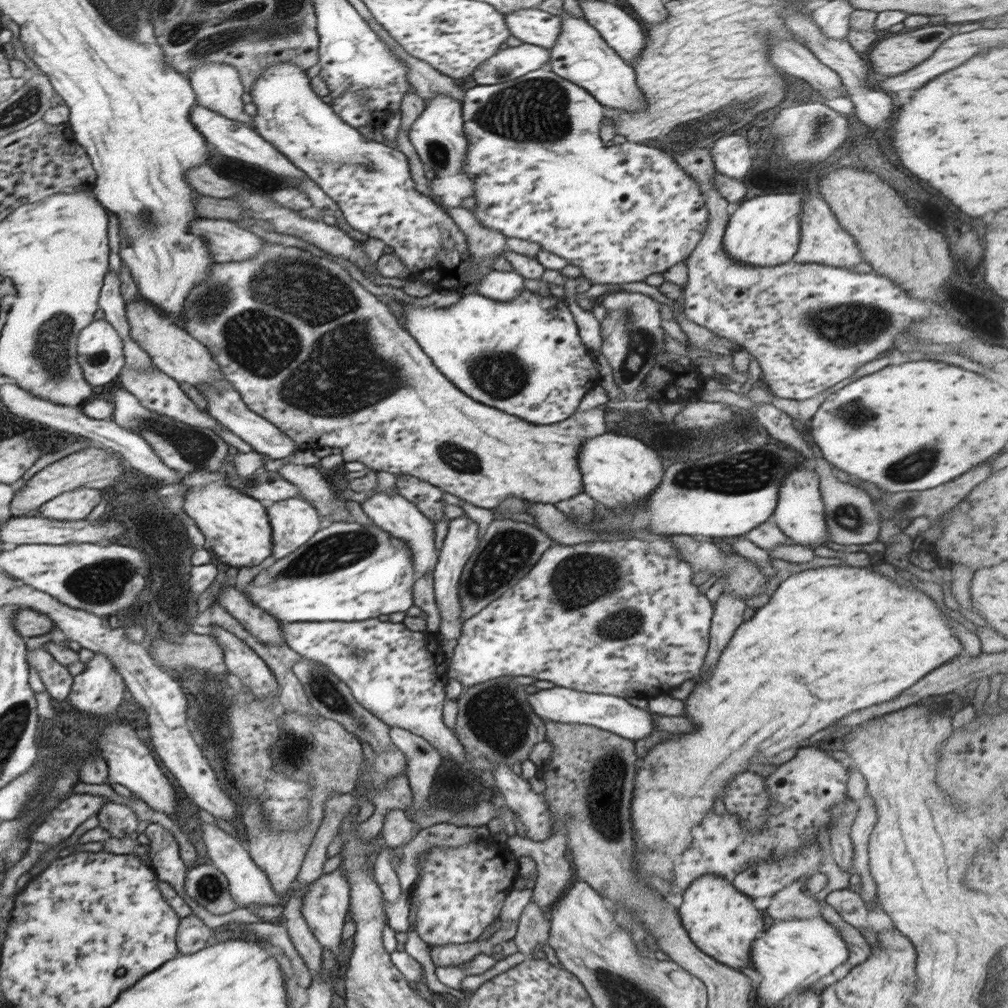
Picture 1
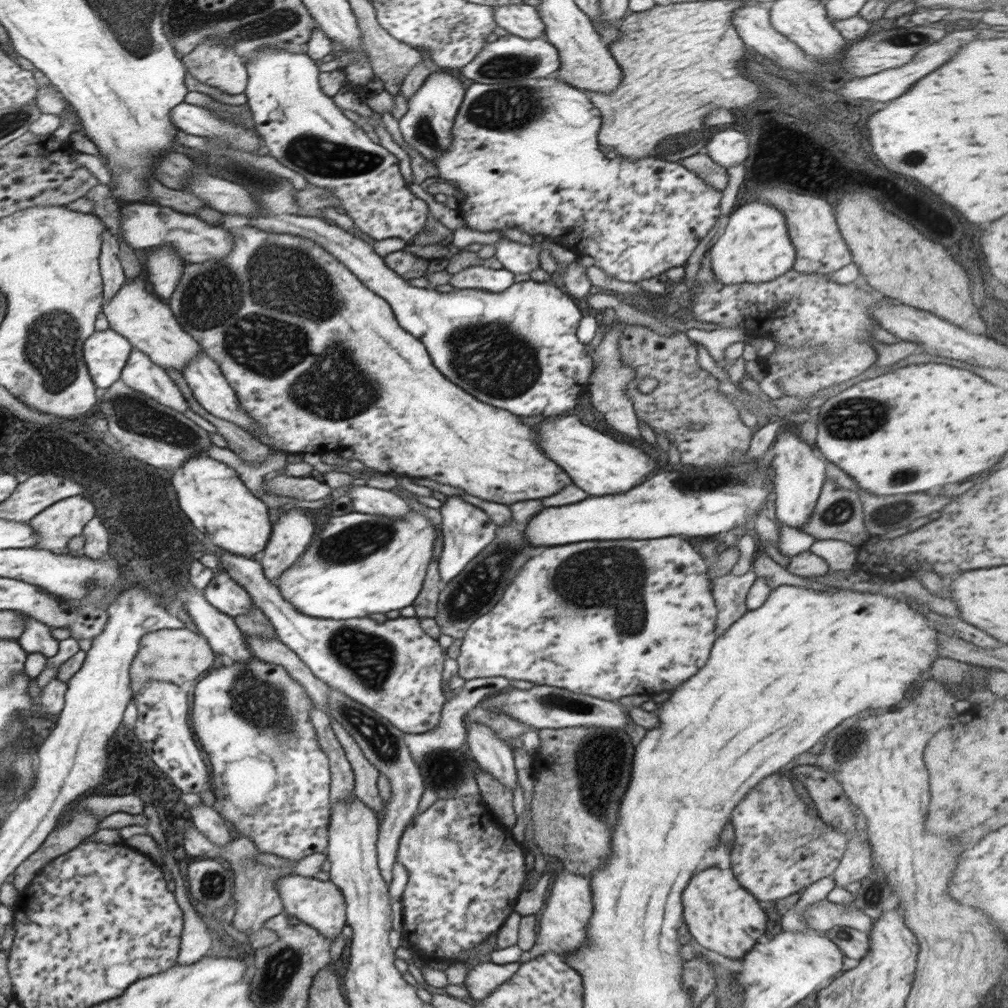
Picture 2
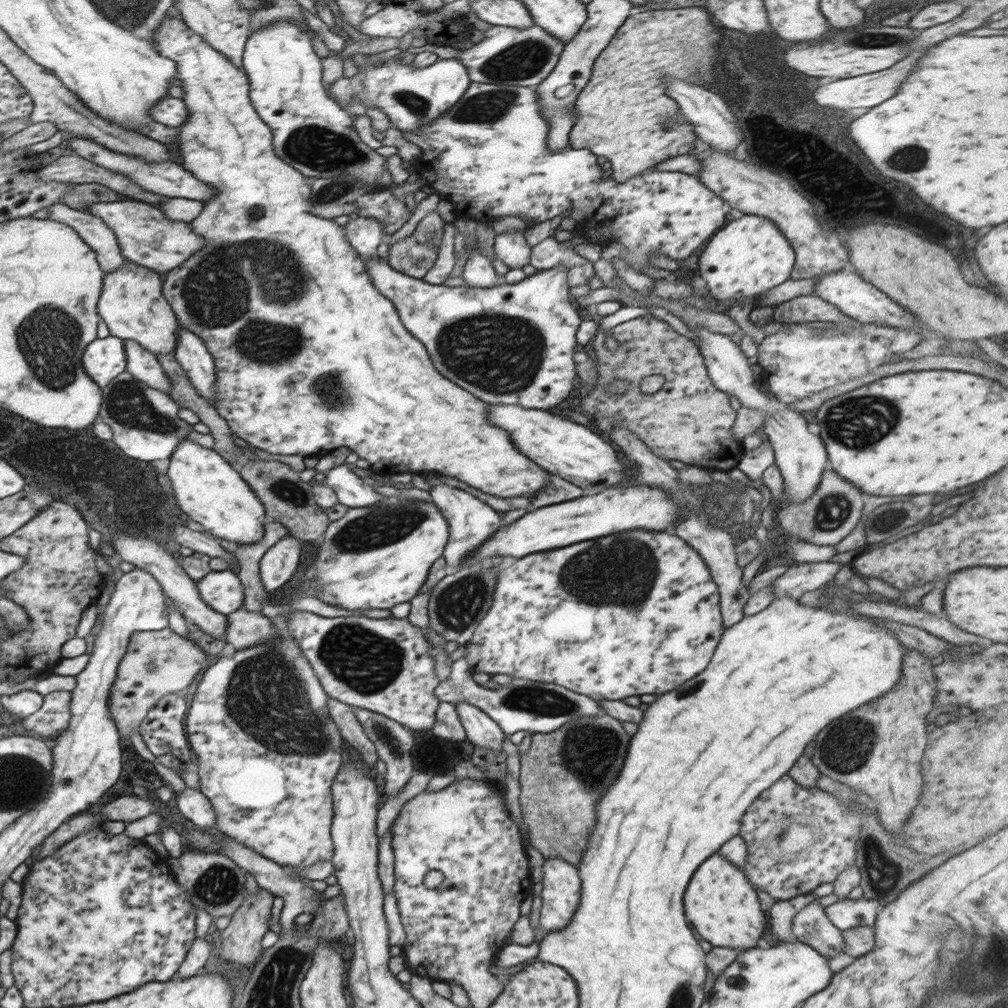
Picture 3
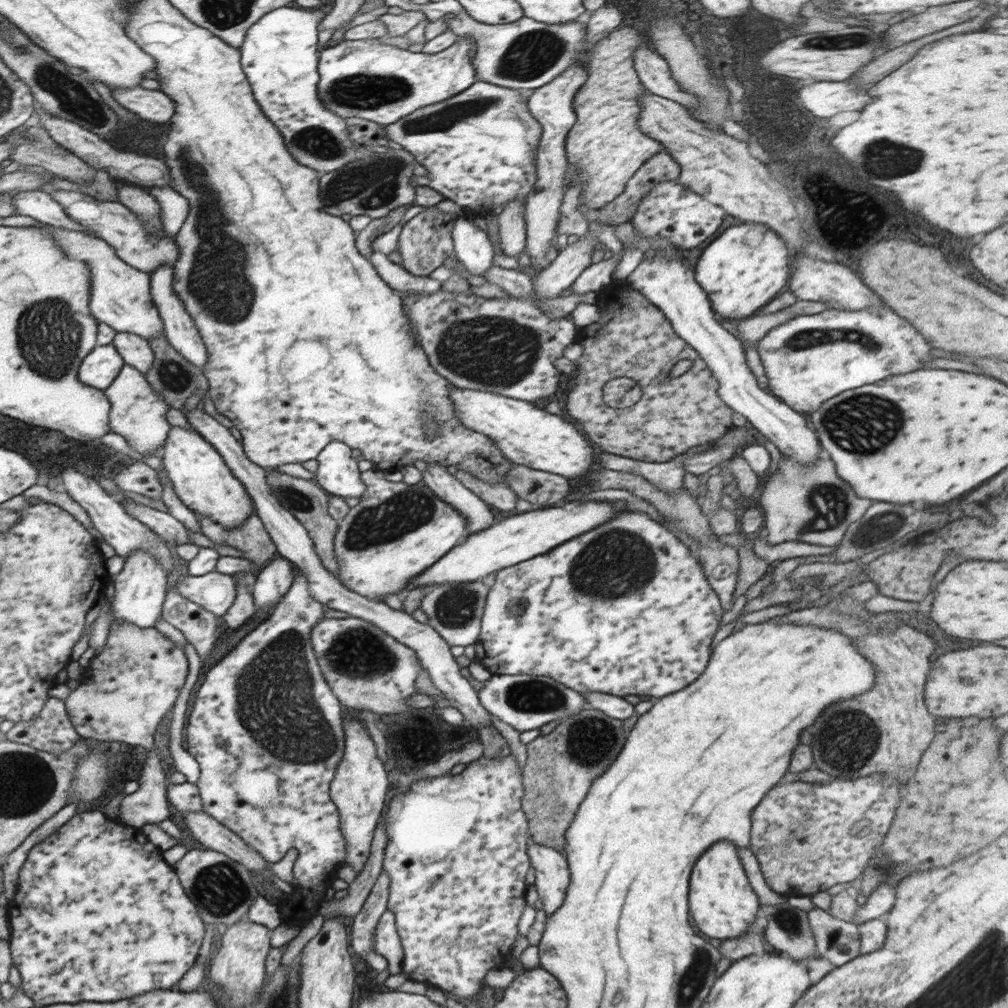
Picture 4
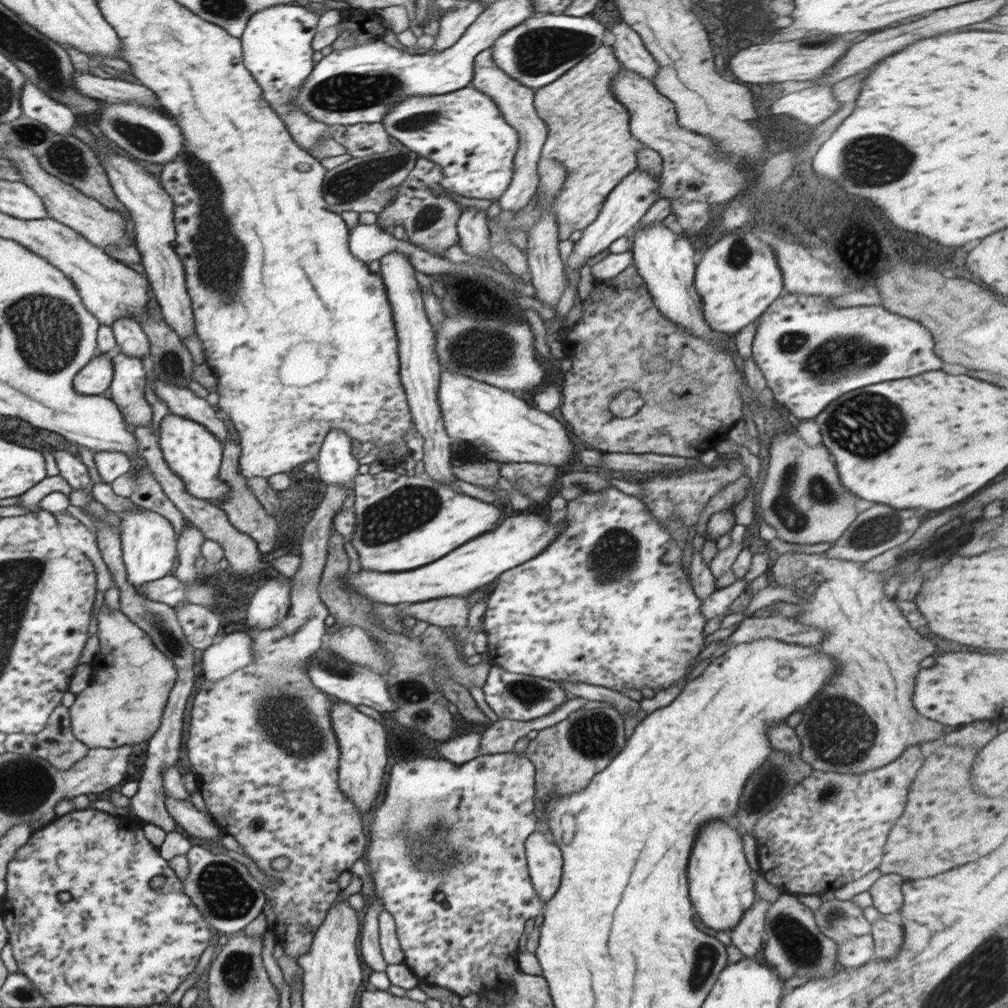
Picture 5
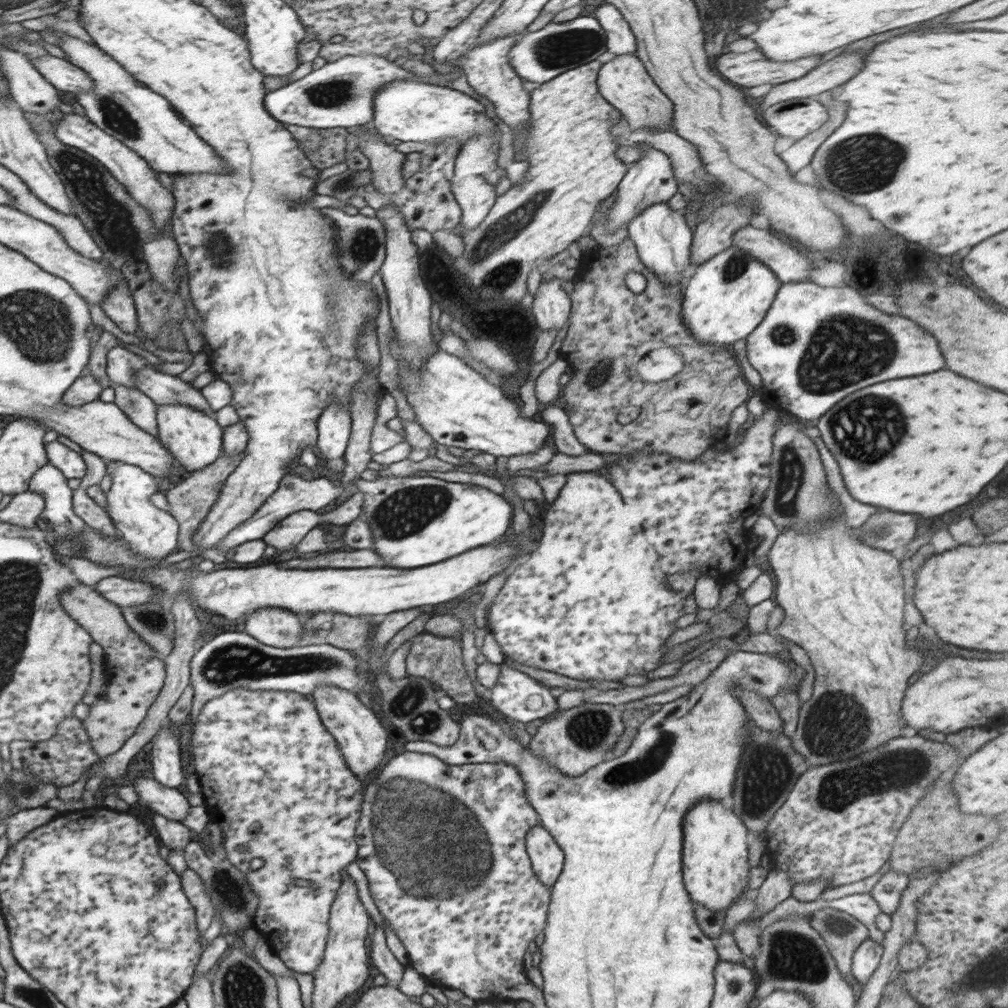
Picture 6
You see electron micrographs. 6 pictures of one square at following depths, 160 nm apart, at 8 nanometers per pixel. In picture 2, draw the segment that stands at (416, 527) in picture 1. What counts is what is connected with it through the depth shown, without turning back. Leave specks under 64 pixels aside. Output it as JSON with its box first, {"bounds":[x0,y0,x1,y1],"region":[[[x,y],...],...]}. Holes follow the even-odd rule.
{"bounds":[348,486,410,518],"region":[[[348,486],[348,498],[352,500],[352,506],[356,512],[361,512],[362,514],[377,514],[380,516],[387,516],[395,518],[404,518],[407,512],[410,510],[410,505],[408,501],[402,499],[392,493],[390,490],[379,490],[378,488],[370,488],[370,486]]]}

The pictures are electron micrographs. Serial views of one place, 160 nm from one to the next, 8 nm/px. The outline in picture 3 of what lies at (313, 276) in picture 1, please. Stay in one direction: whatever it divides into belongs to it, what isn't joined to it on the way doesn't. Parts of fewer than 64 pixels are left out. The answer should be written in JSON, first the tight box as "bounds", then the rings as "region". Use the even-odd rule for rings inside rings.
{"bounds":[153,11,548,498],"region":[[[170,11],[165,14],[158,28],[155,28],[153,44],[160,56],[165,56],[175,62],[177,68],[175,78],[182,82],[183,101],[189,112],[187,119],[178,128],[180,134],[178,150],[180,150],[180,158],[183,158],[180,165],[200,182],[206,182],[215,188],[215,195],[203,202],[204,208],[200,214],[189,222],[190,228],[196,234],[203,236],[205,245],[180,266],[168,271],[166,280],[163,282],[163,295],[170,303],[179,324],[200,337],[210,355],[213,356],[216,370],[214,408],[218,415],[227,421],[231,432],[254,448],[270,450],[270,454],[290,454],[290,456],[296,454],[296,456],[306,457],[310,454],[318,454],[322,450],[334,450],[334,448],[346,446],[354,450],[359,458],[368,460],[372,470],[377,472],[400,469],[404,473],[419,473],[424,476],[435,473],[440,475],[441,479],[454,478],[470,484],[472,488],[500,498],[528,497],[528,494],[544,488],[544,484],[548,482],[548,472],[538,468],[534,462],[530,462],[513,445],[511,438],[503,428],[492,426],[489,423],[488,404],[470,394],[465,388],[460,388],[445,377],[441,377],[436,371],[426,348],[416,337],[411,336],[402,324],[395,304],[374,286],[364,258],[349,243],[344,226],[338,225],[334,219],[325,219],[311,213],[314,204],[310,202],[311,190],[308,178],[299,170],[286,164],[286,161],[274,152],[273,132],[258,116],[251,103],[246,73],[227,56],[212,48],[212,45],[195,33],[183,19],[178,20],[178,17]],[[258,218],[264,220],[264,226],[256,226],[252,232],[250,224],[258,222]]]}

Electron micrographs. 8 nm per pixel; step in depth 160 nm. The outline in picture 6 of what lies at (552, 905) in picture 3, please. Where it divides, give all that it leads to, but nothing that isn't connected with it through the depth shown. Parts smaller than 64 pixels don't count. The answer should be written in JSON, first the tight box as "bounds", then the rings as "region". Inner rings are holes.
{"bounds":[525,824,565,889],"region":[[[540,824],[530,828],[525,846],[536,878],[550,889],[560,877],[565,855],[558,844]]]}

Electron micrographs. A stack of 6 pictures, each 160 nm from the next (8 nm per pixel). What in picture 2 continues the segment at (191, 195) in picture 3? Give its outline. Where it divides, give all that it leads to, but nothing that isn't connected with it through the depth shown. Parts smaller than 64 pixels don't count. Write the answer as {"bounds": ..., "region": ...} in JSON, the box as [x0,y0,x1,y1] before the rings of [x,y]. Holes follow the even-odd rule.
{"bounds":[184,173,594,416],"region":[[[194,173],[187,182],[184,192],[201,198],[205,204],[226,214],[239,214],[251,218],[251,226],[273,234],[288,233],[313,240],[339,261],[342,261],[372,292],[381,296],[392,307],[398,324],[411,336],[422,342],[434,367],[450,382],[463,388],[489,406],[504,408],[516,416],[560,416],[573,410],[578,404],[580,392],[586,391],[590,376],[594,372],[594,361],[586,346],[577,338],[578,325],[583,317],[574,298],[555,280],[538,282],[532,279],[514,283],[504,292],[488,292],[478,289],[454,289],[439,292],[436,288],[418,288],[408,279],[394,272],[378,255],[370,243],[352,233],[330,225],[325,219],[299,214],[263,214],[259,202],[242,184],[208,175]]]}

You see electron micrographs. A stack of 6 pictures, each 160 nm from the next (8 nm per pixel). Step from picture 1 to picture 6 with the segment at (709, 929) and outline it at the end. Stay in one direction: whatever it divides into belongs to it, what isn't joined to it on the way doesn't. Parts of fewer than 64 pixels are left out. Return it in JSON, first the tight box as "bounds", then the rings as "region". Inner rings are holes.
{"bounds":[682,800,750,911],"region":[[[702,800],[684,816],[684,844],[682,852],[683,882],[693,902],[712,911],[727,908],[748,890],[748,854],[750,834],[730,808],[716,800]]]}

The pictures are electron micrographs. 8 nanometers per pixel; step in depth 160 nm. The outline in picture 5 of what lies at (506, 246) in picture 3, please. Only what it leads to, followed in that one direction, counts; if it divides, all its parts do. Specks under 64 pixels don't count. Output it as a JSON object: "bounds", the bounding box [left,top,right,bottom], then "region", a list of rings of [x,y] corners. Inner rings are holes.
{"bounds":[469,49,548,215],"region":[[[486,49],[474,57],[474,78],[469,86],[477,88],[480,92],[487,94],[497,105],[501,115],[506,122],[518,132],[520,144],[513,160],[513,175],[508,188],[499,198],[502,211],[513,212],[515,215],[521,208],[524,208],[530,199],[537,192],[539,185],[538,158],[541,158],[541,150],[545,144],[548,134],[547,124],[538,116],[533,101],[535,89],[520,84],[512,78],[506,71],[496,66],[493,59],[492,49]]]}

